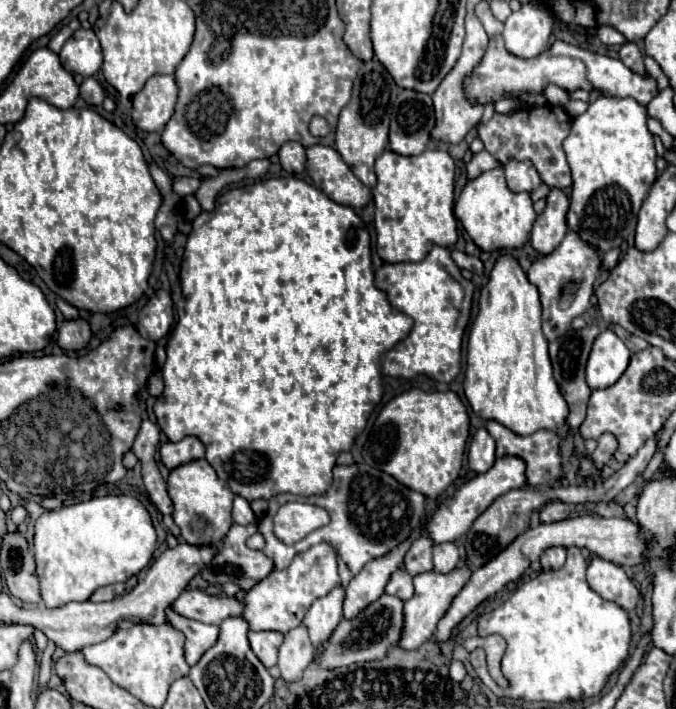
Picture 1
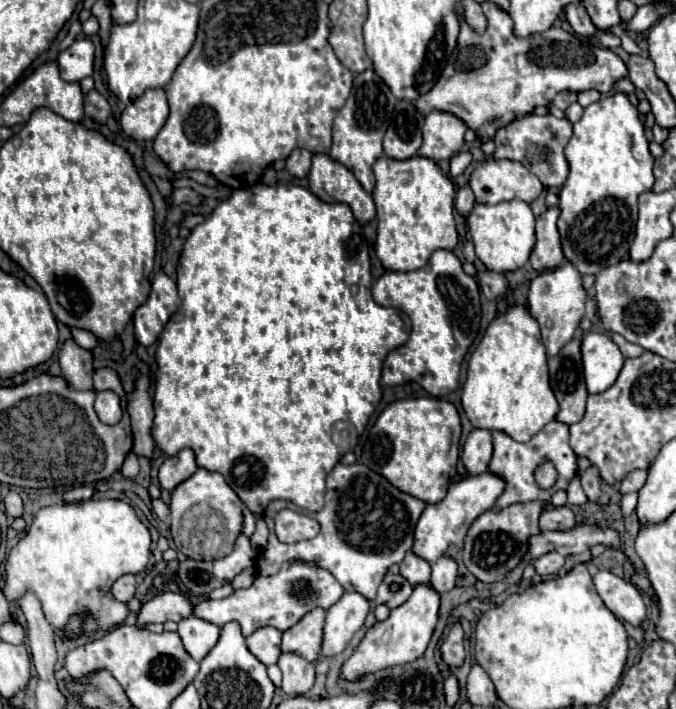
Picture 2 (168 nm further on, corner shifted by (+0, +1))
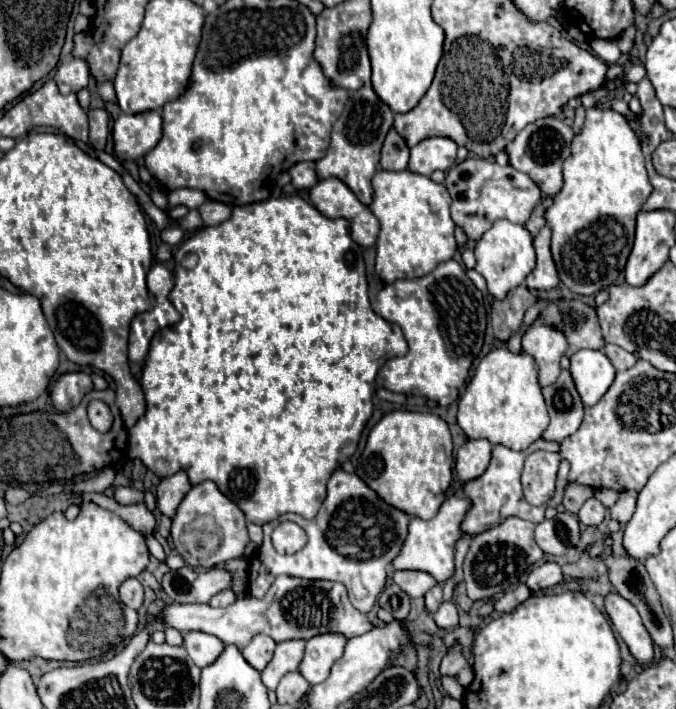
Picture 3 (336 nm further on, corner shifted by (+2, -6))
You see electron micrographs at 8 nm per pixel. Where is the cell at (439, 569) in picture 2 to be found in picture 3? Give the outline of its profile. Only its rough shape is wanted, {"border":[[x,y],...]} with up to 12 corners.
{"border":[[442,586],[424,596],[426,610],[434,614],[442,604]]}

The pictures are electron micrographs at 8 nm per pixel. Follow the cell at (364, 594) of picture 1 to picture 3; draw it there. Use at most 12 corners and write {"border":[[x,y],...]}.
{"border":[[314,636],[306,642],[298,672],[320,684],[342,656],[344,636]]}

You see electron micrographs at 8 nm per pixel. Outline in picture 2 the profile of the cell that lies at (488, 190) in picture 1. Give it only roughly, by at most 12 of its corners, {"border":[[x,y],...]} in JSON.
{"border":[[520,199],[476,201],[478,259],[498,273],[528,261],[534,217]]}

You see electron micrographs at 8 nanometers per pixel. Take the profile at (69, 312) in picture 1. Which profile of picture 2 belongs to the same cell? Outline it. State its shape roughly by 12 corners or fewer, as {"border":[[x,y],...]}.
{"border":[[71,328],[74,341],[93,351],[97,338],[86,330]]}

